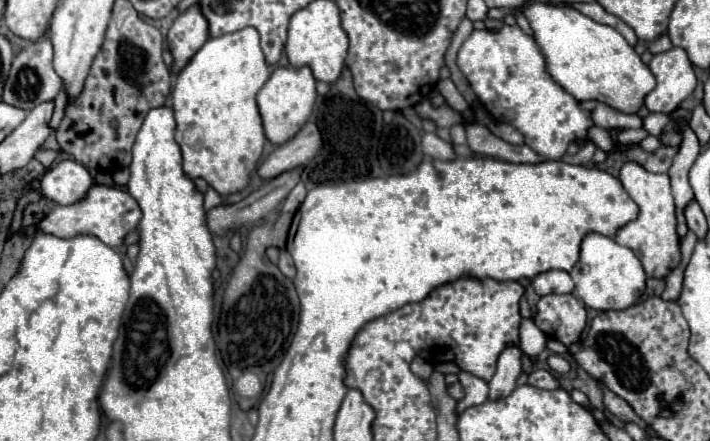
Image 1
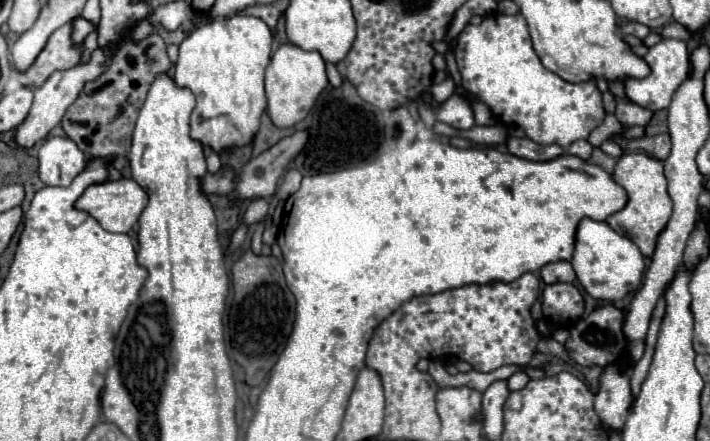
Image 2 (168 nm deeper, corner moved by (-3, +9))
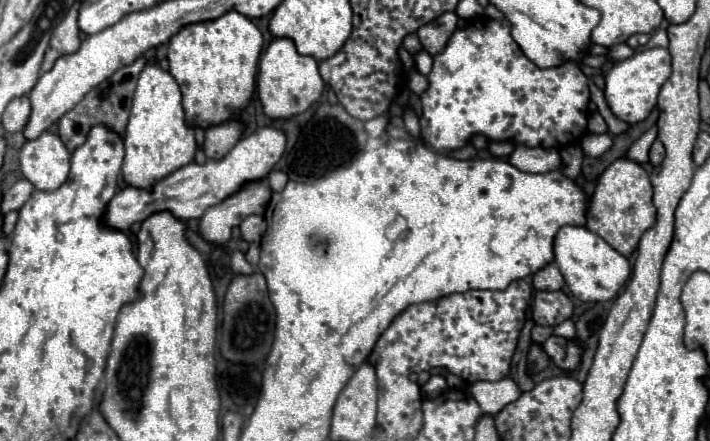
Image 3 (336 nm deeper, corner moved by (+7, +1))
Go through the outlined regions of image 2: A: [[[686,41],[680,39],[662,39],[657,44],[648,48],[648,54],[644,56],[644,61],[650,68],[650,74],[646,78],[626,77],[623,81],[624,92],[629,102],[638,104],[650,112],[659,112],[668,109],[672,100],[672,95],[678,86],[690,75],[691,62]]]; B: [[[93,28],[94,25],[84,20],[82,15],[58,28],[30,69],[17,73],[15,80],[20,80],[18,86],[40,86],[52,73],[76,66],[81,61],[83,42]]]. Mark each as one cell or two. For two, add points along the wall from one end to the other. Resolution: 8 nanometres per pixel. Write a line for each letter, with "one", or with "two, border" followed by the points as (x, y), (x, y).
A: one
B: two, border (73, 22), (71, 38), (76, 43), (82, 43)

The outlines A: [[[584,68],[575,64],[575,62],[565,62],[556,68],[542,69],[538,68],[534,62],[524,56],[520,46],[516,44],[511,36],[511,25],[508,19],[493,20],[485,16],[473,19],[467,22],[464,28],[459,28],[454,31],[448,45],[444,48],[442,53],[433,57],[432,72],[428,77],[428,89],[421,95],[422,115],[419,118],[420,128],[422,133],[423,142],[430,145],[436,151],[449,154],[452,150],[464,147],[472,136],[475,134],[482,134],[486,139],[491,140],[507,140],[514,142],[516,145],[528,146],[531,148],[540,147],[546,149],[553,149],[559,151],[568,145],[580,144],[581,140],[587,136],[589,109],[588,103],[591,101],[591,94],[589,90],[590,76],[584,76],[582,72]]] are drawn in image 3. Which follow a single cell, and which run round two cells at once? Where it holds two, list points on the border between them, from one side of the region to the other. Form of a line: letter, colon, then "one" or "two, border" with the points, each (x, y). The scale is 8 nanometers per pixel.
A: one

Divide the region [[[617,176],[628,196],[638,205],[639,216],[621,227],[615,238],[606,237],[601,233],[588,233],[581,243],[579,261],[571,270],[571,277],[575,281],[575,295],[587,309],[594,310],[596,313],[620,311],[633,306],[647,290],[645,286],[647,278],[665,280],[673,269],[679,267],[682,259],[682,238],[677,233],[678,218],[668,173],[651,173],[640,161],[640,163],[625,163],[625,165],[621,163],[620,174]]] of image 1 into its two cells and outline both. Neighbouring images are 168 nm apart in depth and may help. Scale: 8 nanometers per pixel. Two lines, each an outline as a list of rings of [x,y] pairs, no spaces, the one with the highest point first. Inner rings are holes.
[[[640,161],[640,163],[625,163],[625,165],[621,163],[620,174],[617,176],[628,196],[638,205],[639,216],[621,227],[614,241],[618,245],[628,247],[637,255],[648,278],[665,280],[673,269],[679,267],[682,259],[682,238],[677,233],[678,218],[669,175],[651,173]]]
[[[588,233],[580,248],[579,261],[571,270],[575,281],[575,295],[596,313],[627,309],[641,298],[646,289],[646,276],[643,264],[628,247],[618,245],[614,238],[601,233]]]

